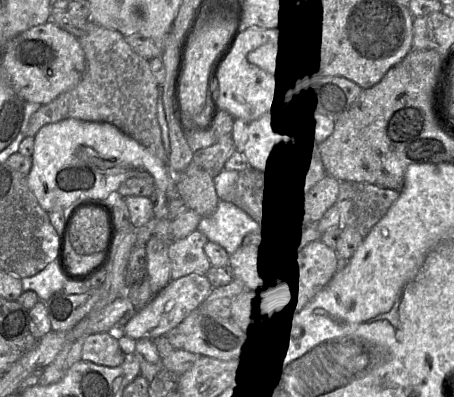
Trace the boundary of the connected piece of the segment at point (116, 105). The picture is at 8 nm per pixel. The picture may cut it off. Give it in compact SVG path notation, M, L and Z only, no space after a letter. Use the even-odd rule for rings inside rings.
M95 25L81 37L86 70L79 83L50 103L43 104L31 116L26 137L35 136L40 128L68 118L107 122L135 139L168 166L169 157L162 142L157 118L159 85L153 76L149 60L139 56L120 32Z

